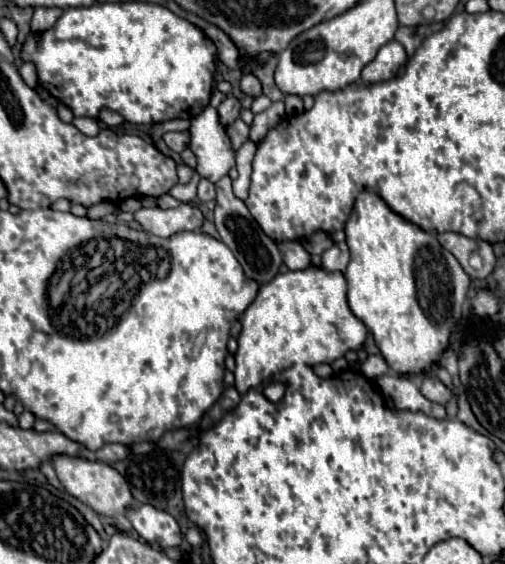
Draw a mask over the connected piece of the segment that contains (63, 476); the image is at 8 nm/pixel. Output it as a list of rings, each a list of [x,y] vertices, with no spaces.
[[[55,455],[55,457],[51,457],[51,463],[53,463],[53,469],[57,473],[57,479],[67,489],[67,493],[71,493],[79,501],[87,503],[89,507],[93,507],[97,513],[123,515],[123,511],[133,505],[133,497],[131,497],[127,481],[119,475],[119,471],[109,467],[107,463],[87,461],[83,457],[69,457],[69,455]]]

